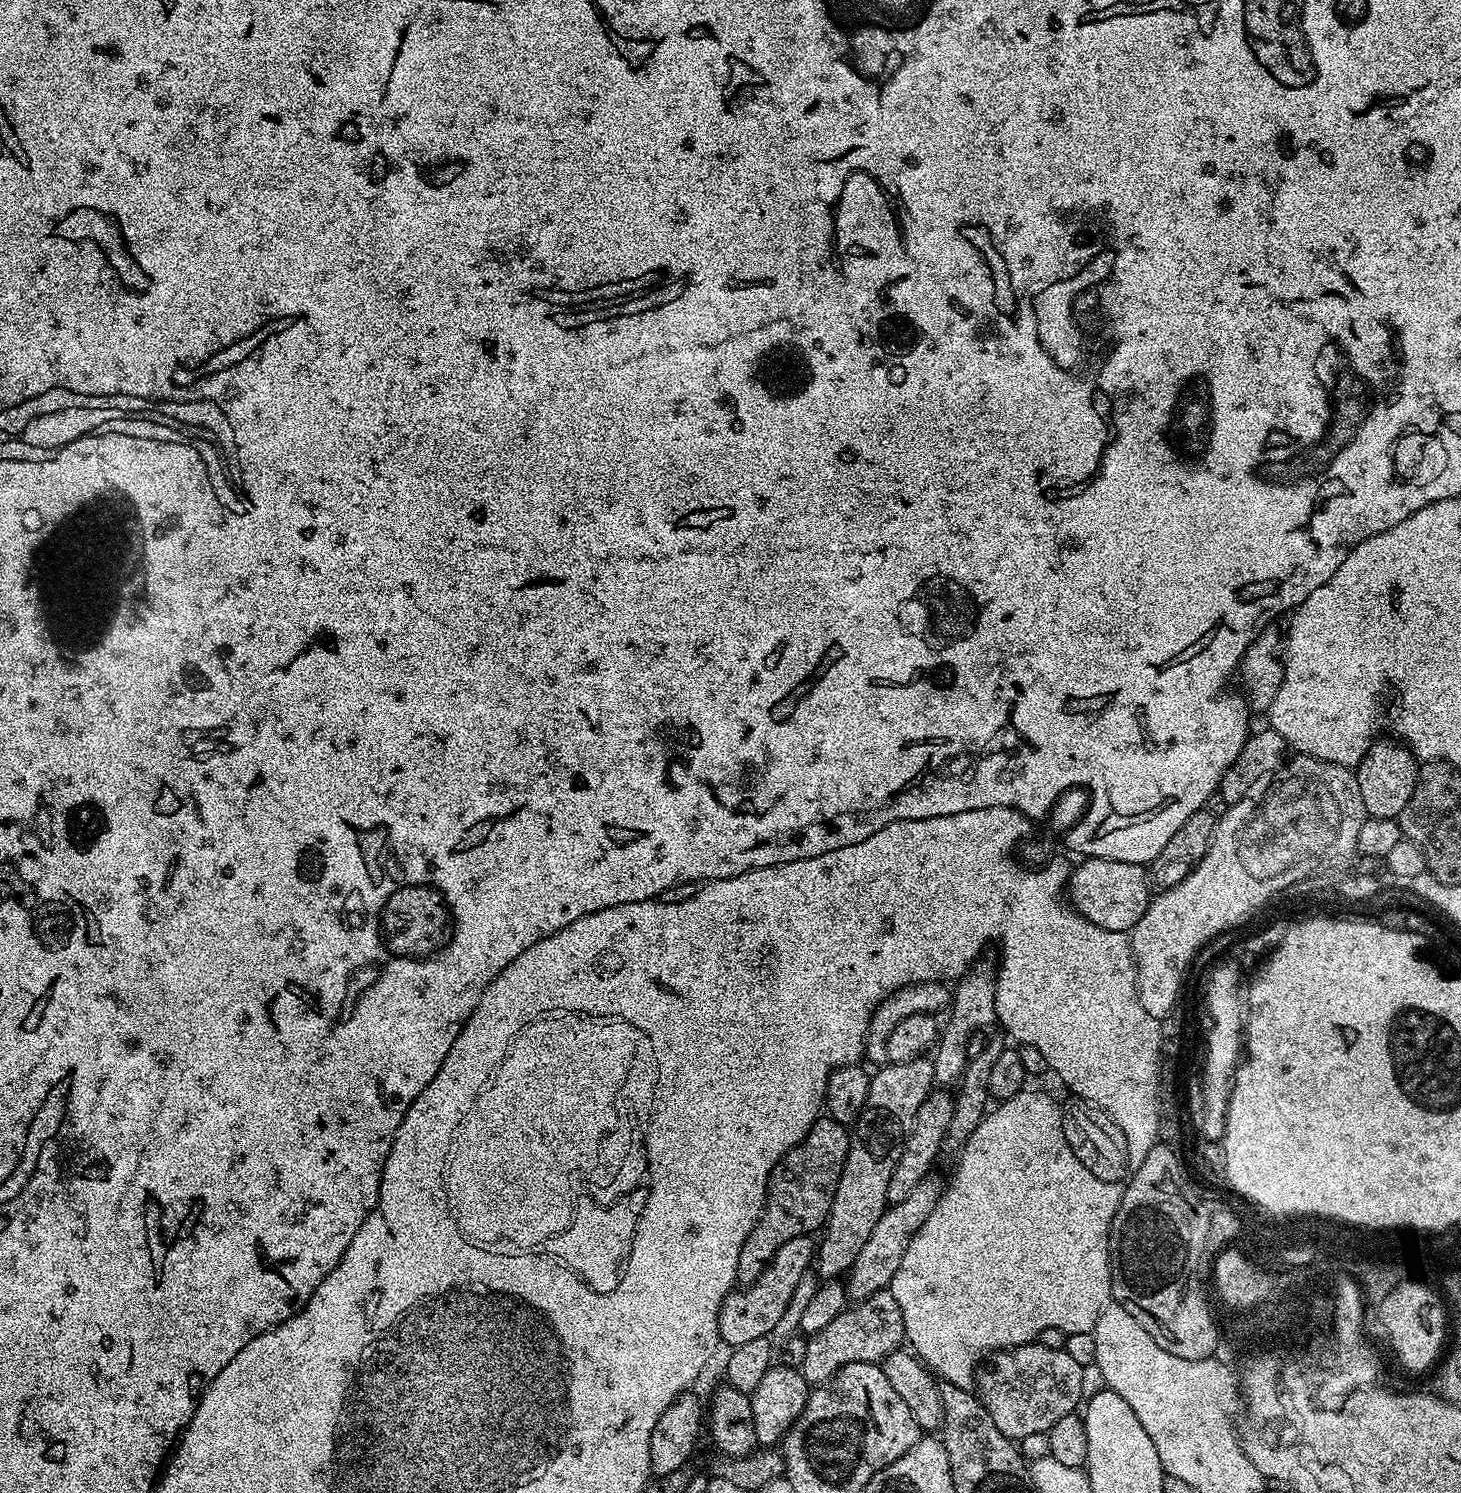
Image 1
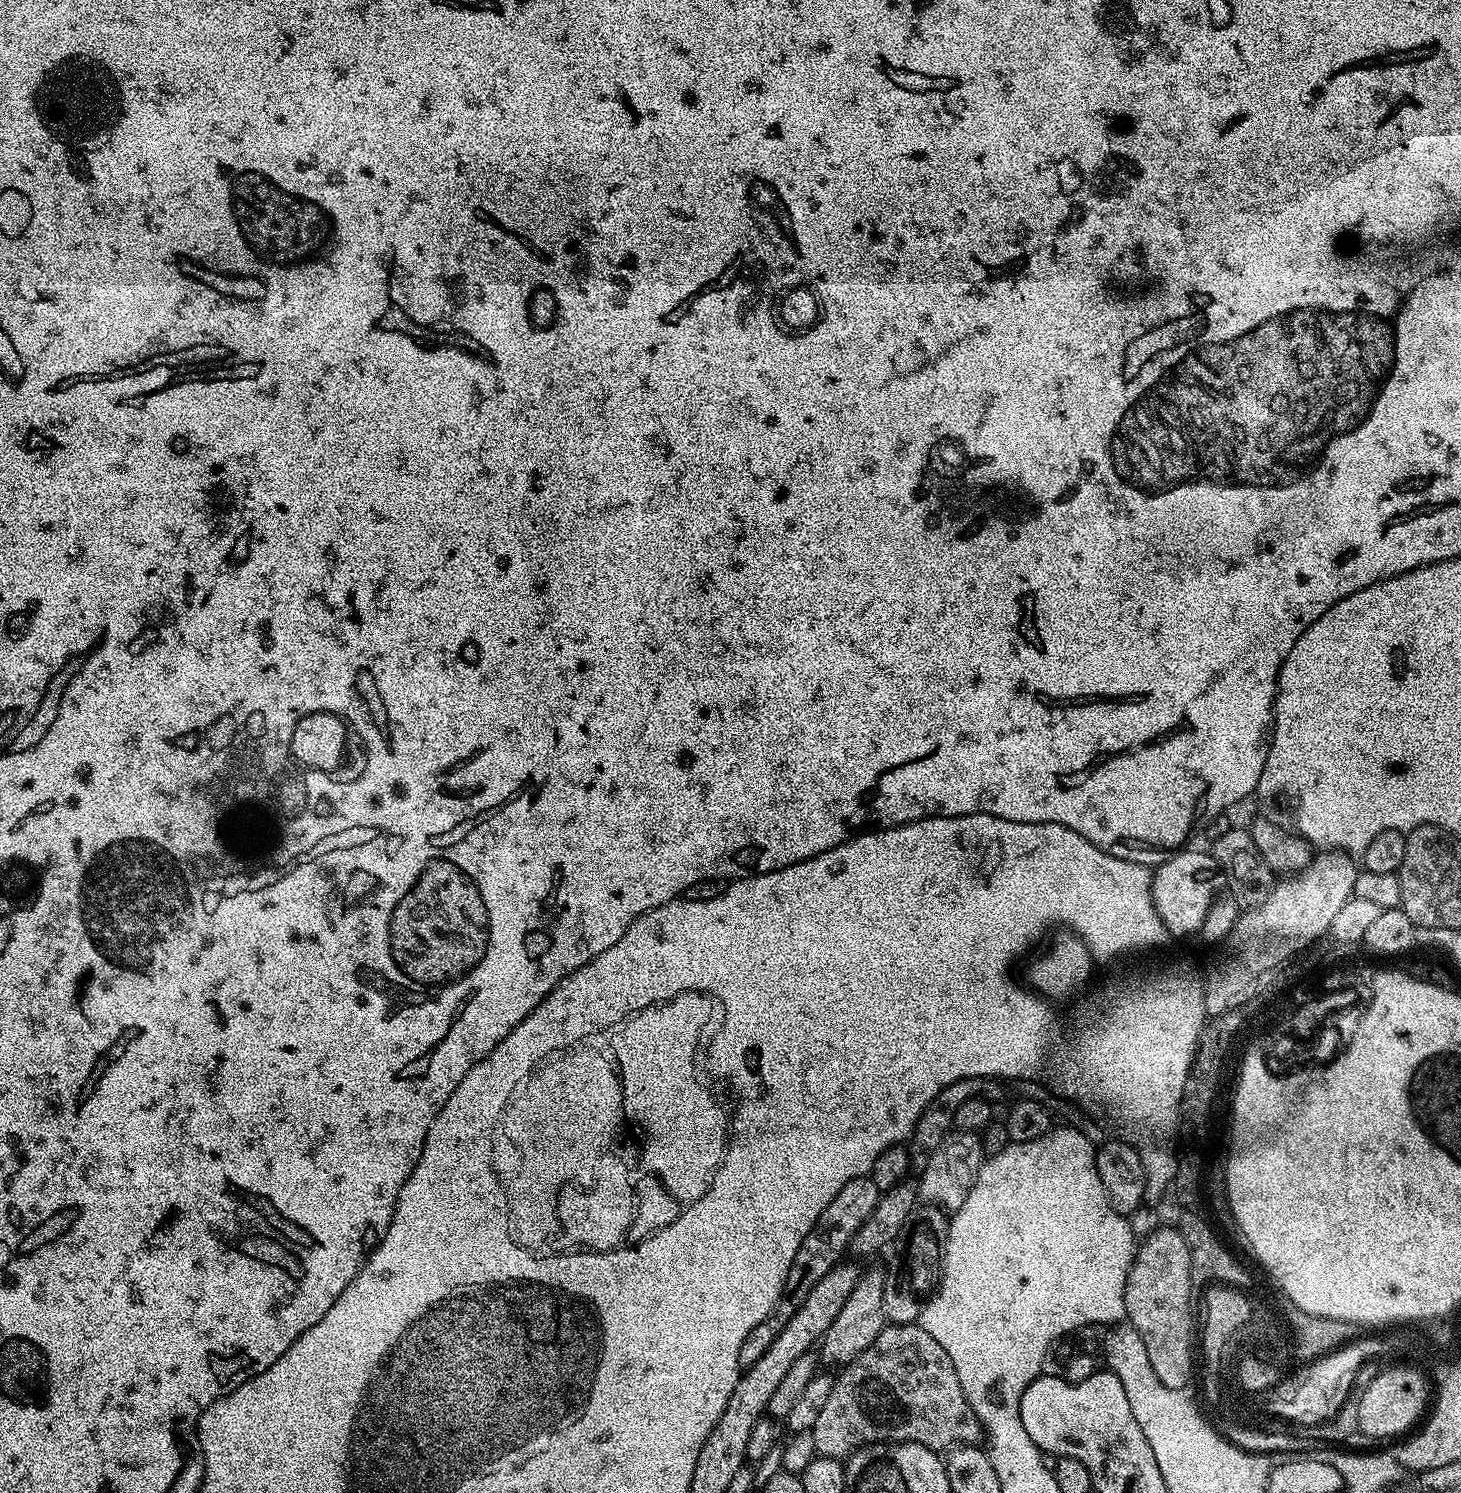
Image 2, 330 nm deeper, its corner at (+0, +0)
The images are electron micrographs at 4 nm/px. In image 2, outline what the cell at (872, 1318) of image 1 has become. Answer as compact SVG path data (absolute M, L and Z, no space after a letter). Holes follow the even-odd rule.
M919 1323L891 1324L881 1330L878 1338L832 1381L830 1398L826 1398L818 1413L818 1422L810 1431L817 1453L833 1458L847 1458L866 1444L881 1442L915 1442L937 1450L951 1450L957 1446L972 1446L981 1439L982 1427L974 1410L967 1404L966 1394L959 1384L954 1363L920 1328Z

